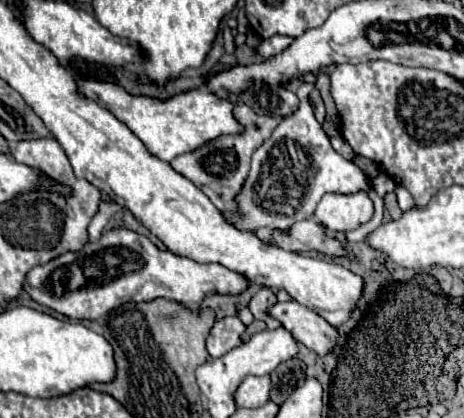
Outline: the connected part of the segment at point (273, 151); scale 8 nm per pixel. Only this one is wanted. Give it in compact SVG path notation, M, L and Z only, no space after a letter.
M306 82L299 87L296 92L300 100L299 110L285 118L275 128L271 138L263 142L261 148L253 154L249 178L241 194L237 196L239 214L235 216L231 212L223 212L233 226L237 226L239 230L255 232L267 244L271 244L271 232L275 228L287 230L297 220L313 218L319 200L327 192L351 194L375 186L377 194L385 196L395 188L395 182L385 174L379 174L375 182L367 182L367 176L361 172L361 168L357 168L351 160L345 160L333 150L309 104L308 95L314 88L313 84Z

